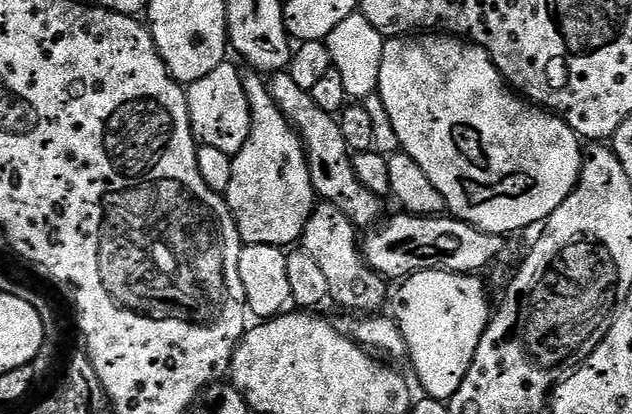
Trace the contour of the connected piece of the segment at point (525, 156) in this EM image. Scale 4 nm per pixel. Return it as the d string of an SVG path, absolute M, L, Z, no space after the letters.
M434 31L424 32L422 35L404 35L401 37L388 37L383 43L383 54L381 55L381 75L379 76L379 88L377 94L384 101L385 109L389 113L389 119L392 120L393 130L397 133L397 139L399 140L399 148L402 152L410 155L412 159L417 163L417 167L421 167L421 171L425 171L425 175L429 175L429 183L433 183L433 187L437 187L437 191L441 191L441 195L445 199L447 209L450 216L458 217L460 221L469 223L473 227L477 227L481 231L486 233L497 233L500 235L512 235L511 233L519 233L522 229L527 229L530 225L538 226L540 223L546 222L549 215L553 215L553 211L557 211L557 207L561 207L561 203L565 203L565 199L571 192L574 191L575 185L579 181L579 172L583 170L583 162L585 160L585 153L579 150L579 144L581 144L581 138L578 133L574 133L565 122L556 117L554 113L542 108L536 107L534 104L528 103L522 96L516 95L509 88L506 81L504 81L502 75L497 71L497 67L491 62L491 57L480 45L470 44L460 38L452 37L450 35L440 35Z

